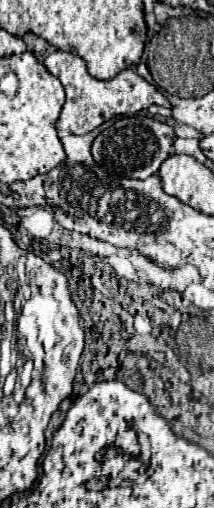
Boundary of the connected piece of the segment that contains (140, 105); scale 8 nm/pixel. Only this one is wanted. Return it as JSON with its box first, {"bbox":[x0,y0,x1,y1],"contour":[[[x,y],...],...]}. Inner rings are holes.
{"bbox":[44,51,170,135],"contour":[[[62,51],[48,55],[44,59],[44,67],[48,69],[50,75],[54,75],[62,81],[64,91],[66,91],[66,103],[64,103],[60,119],[56,123],[58,131],[64,129],[74,135],[84,135],[84,133],[94,131],[104,121],[108,121],[116,115],[134,115],[140,109],[148,109],[150,105],[170,107],[170,103],[164,99],[164,95],[154,85],[144,81],[134,69],[124,69],[114,79],[100,81],[100,79],[90,77],[82,57],[78,57],[74,53],[62,53]]]}

